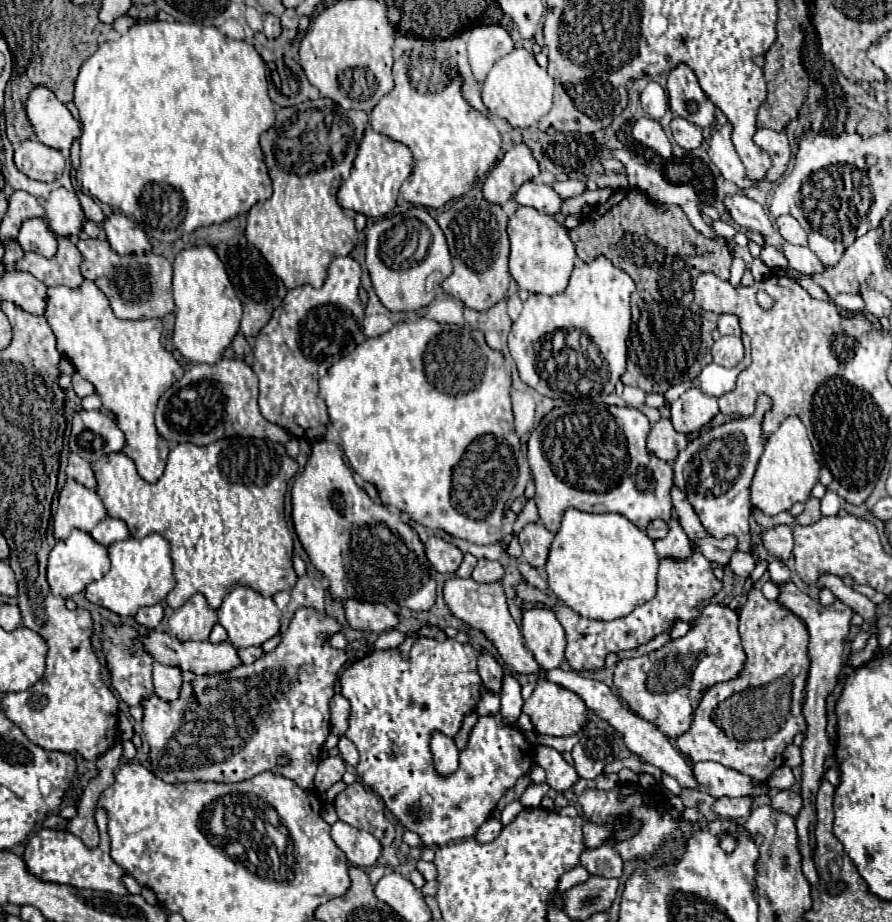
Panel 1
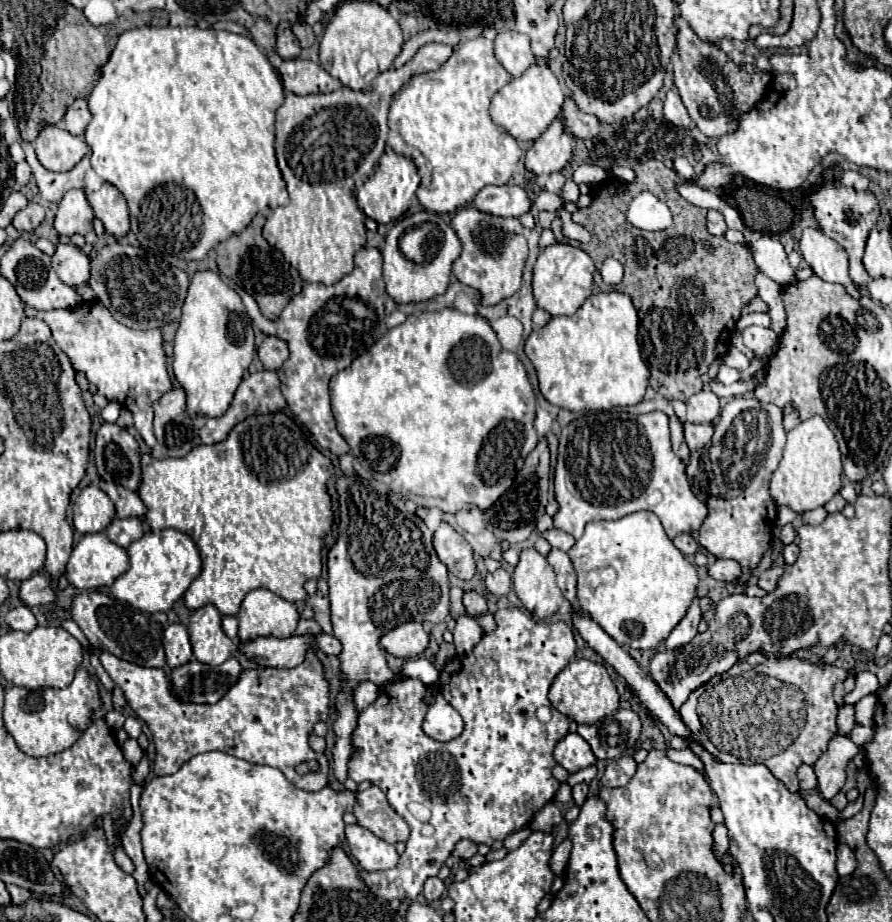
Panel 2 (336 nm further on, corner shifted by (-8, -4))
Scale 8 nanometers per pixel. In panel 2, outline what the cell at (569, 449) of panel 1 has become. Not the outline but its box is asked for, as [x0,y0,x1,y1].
[553,410,707,540]

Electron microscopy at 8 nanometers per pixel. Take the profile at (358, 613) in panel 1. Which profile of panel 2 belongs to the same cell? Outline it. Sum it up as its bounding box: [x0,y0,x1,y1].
[381,622,429,658]

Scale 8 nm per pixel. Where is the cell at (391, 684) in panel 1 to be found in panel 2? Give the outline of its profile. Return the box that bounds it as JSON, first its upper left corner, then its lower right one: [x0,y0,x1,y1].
[349,608,575,902]

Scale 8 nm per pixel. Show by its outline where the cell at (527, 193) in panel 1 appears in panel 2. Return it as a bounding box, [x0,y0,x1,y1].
[471,184,531,218]

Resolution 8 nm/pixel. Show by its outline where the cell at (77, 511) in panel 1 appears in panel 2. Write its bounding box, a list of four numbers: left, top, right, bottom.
[73,486,115,534]

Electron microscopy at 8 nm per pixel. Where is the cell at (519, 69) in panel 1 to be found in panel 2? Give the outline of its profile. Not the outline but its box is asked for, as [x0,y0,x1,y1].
[489,64,563,142]

